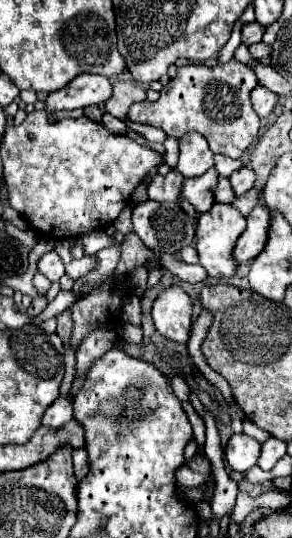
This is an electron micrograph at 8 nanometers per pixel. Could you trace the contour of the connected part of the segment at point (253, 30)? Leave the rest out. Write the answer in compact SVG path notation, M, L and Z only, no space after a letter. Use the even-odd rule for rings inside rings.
M257 21L255 23L249 23L249 25L243 25L243 31L241 31L241 43L243 45L253 45L253 43L259 43L261 37L265 33L265 27L261 27Z

